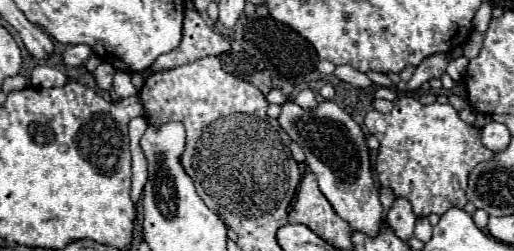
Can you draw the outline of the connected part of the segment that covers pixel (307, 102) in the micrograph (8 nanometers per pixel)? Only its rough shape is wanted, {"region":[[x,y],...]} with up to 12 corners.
{"region":[[300,90],[296,104],[314,108],[318,102],[312,90]]}

